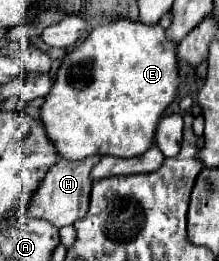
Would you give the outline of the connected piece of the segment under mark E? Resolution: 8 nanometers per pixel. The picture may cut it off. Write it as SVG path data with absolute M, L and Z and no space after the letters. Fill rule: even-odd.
M118 19L96 27L72 53L62 59L56 81L40 107L40 119L50 143L64 159L78 161L90 155L138 157L154 145L154 129L164 109L174 101L178 85L176 45L166 39L164 29L142 21Z

